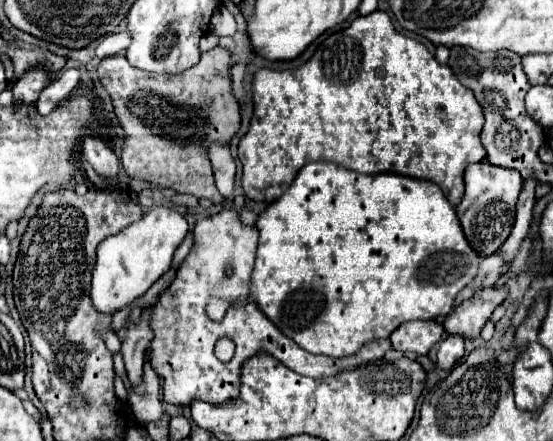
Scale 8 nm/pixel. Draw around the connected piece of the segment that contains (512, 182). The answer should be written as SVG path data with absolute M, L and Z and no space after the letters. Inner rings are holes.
M488 160L470 164L466 168L464 172L466 190L462 202L456 206L456 214L460 218L468 242L472 242L474 250L478 250L480 256L494 254L510 236L516 218L516 200L520 194L520 182L522 176L518 170L492 166Z

